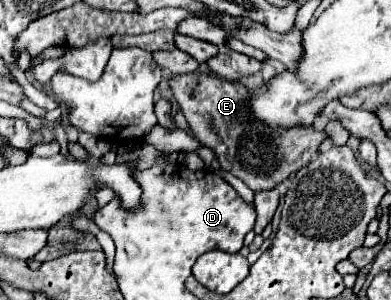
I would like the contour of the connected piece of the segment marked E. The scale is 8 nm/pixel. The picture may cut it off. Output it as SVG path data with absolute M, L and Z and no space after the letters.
M172 75L168 81L174 99L178 101L190 131L198 141L206 147L212 147L218 155L220 167L224 171L234 173L242 179L252 191L272 189L300 167L310 163L322 141L328 137L324 131L316 131L314 127L270 127L264 121L254 119L248 113L250 89L240 81L228 81L208 75Z

